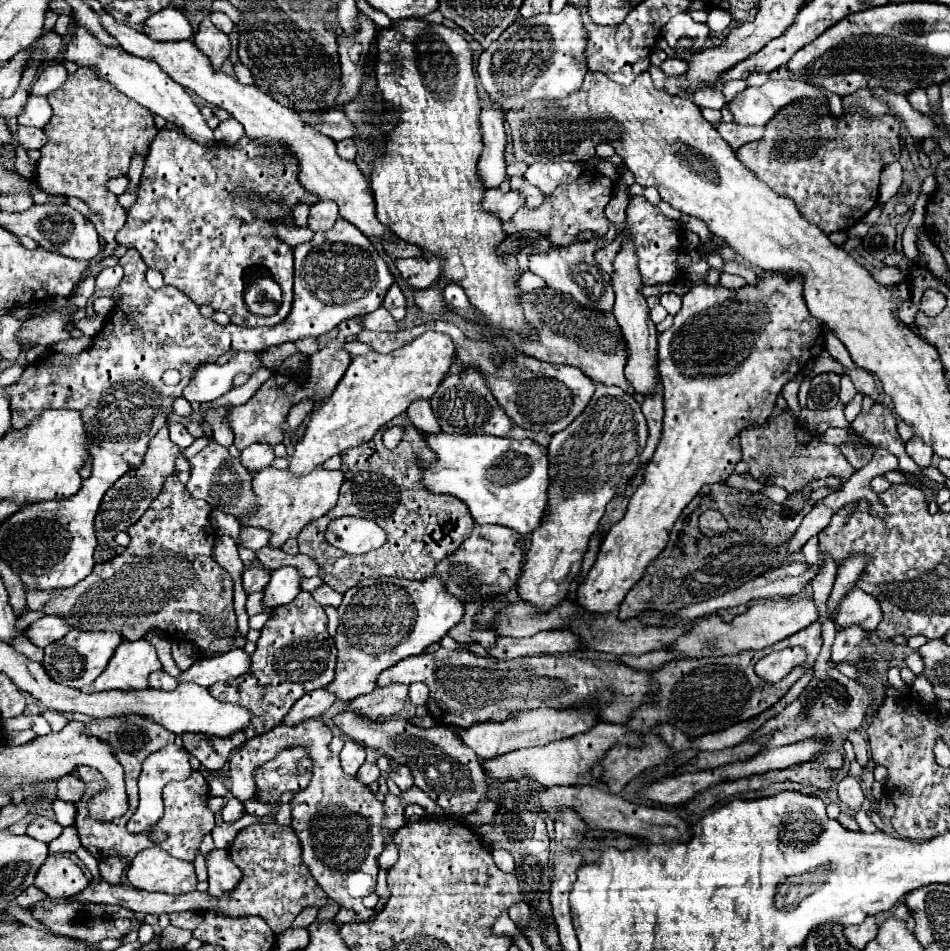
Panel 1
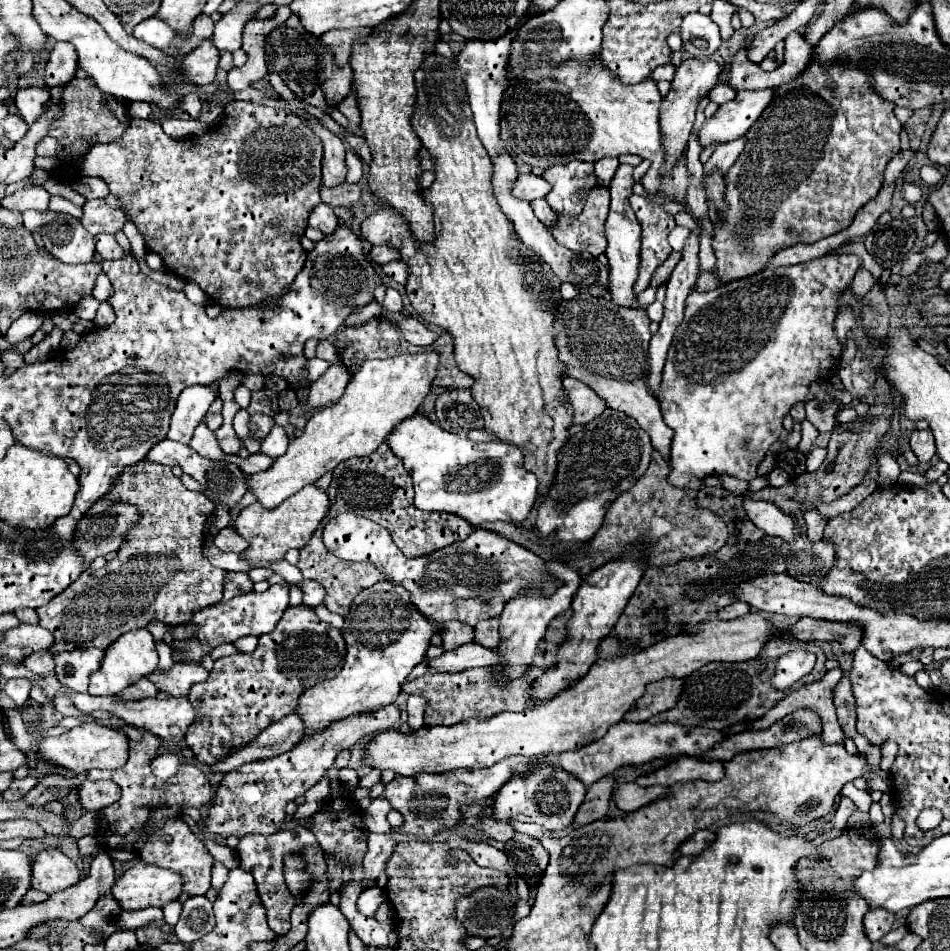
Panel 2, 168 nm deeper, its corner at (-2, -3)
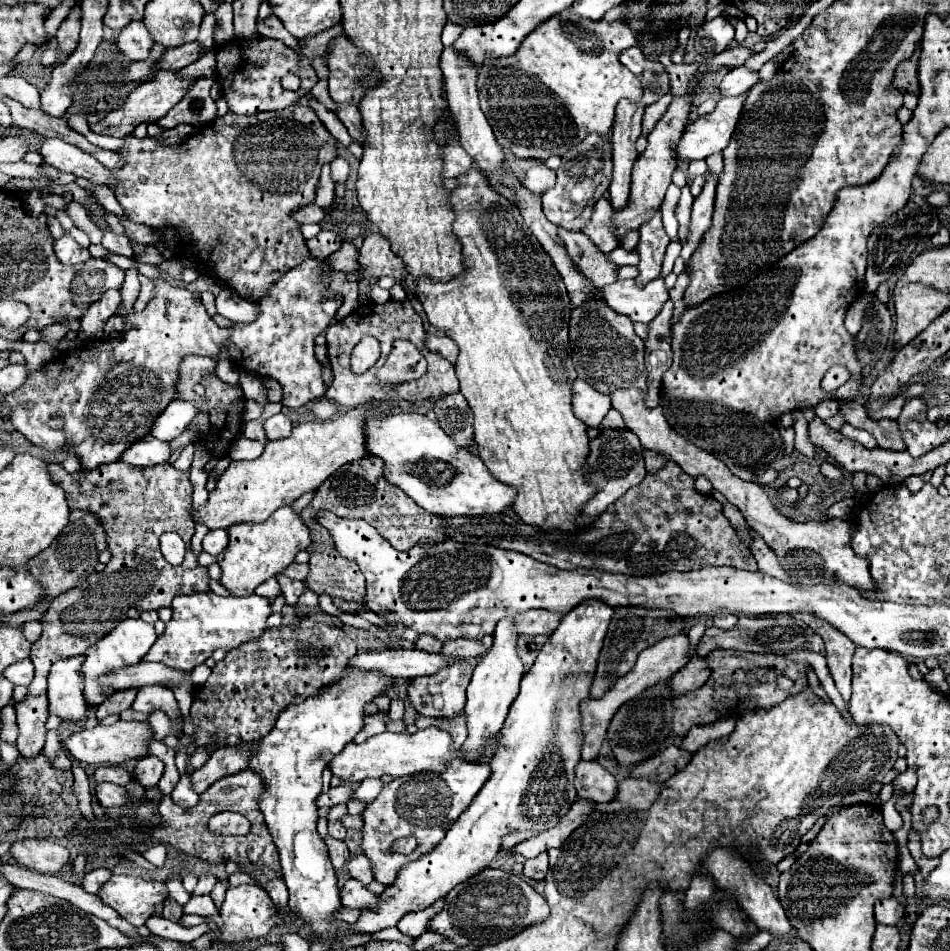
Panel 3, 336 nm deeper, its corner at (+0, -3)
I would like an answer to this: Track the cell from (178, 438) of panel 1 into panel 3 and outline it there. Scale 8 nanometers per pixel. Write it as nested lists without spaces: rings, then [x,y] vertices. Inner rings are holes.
[[[174,400],[172,404],[168,404],[168,408],[154,420],[154,426],[150,430],[150,434],[158,440],[170,442],[172,438],[180,436],[186,426],[190,424],[190,420],[194,420],[198,412],[196,404],[188,404],[184,400]]]

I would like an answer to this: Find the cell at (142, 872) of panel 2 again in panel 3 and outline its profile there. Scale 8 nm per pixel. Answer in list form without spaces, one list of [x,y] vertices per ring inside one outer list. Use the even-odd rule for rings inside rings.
[[[114,874],[100,888],[98,898],[106,906],[114,908],[118,916],[128,920],[132,926],[144,926],[144,922],[168,898],[168,892],[164,882]]]

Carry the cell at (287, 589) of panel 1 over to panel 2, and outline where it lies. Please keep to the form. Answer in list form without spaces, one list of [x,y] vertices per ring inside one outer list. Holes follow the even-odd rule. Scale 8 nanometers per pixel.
[[[274,584],[262,594],[250,592],[250,594],[236,596],[228,602],[218,602],[214,606],[206,606],[206,608],[194,612],[194,616],[192,616],[192,622],[200,626],[198,634],[186,642],[176,640],[172,648],[184,650],[188,654],[190,662],[200,662],[202,656],[212,652],[218,644],[234,642],[242,636],[260,636],[264,632],[272,632],[272,628],[278,624],[280,616],[288,608],[288,592],[290,592],[290,584]]]

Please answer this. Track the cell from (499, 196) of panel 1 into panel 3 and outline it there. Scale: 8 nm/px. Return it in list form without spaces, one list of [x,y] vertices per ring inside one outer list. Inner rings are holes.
[[[536,164],[526,172],[526,180],[522,184],[532,192],[542,194],[556,184],[556,172],[544,164]]]

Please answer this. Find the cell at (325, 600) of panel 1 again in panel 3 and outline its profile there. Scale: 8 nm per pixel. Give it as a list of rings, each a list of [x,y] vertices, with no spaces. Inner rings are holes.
[[[278,576],[276,580],[278,580],[280,588],[282,588],[282,594],[284,594],[286,602],[288,604],[296,604],[298,598],[300,598],[300,594],[304,592],[304,582],[292,580],[292,578],[286,578],[286,576]]]

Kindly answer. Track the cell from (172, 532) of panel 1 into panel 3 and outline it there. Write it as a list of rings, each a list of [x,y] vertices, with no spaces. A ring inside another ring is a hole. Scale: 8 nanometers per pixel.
[[[46,462],[46,468],[64,494],[70,510],[92,512],[106,530],[108,552],[112,560],[104,572],[88,576],[88,584],[72,588],[70,592],[54,598],[54,604],[42,618],[42,638],[32,644],[30,660],[34,664],[34,680],[28,686],[28,694],[16,704],[18,714],[18,752],[22,756],[36,756],[44,748],[46,738],[46,676],[50,666],[58,660],[80,656],[106,636],[120,620],[140,618],[146,610],[158,610],[170,606],[174,596],[208,592],[208,568],[198,566],[196,554],[190,550],[190,538],[194,534],[194,522],[190,520],[192,496],[188,472],[180,472],[170,464],[158,464],[138,468],[124,462],[100,464],[90,472],[68,474],[62,464]],[[164,532],[176,532],[186,542],[186,560],[182,566],[172,566],[160,552],[160,536]]]

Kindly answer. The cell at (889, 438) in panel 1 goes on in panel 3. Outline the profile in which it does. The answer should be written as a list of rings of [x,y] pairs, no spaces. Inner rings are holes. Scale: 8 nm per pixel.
[[[822,400],[822,402],[814,408],[814,412],[816,412],[822,420],[826,420],[826,418],[838,414],[838,400]]]

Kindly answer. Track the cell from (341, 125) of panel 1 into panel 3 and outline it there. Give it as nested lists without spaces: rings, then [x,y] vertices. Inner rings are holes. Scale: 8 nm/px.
[[[446,146],[444,148],[442,176],[444,178],[456,178],[456,176],[466,174],[468,170],[480,170],[476,160],[472,160],[472,156],[468,156],[462,146]]]

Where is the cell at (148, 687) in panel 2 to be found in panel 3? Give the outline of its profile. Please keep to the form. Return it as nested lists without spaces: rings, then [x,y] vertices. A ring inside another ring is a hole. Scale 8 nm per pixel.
[[[126,690],[126,692],[116,692],[112,696],[108,696],[100,706],[98,706],[98,712],[96,712],[96,718],[102,720],[110,714],[120,714],[122,710],[130,708],[132,702],[136,698],[136,690]]]

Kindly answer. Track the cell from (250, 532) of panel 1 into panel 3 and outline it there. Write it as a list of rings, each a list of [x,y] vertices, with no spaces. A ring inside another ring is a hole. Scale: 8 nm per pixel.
[[[210,530],[206,536],[204,536],[204,542],[202,542],[204,550],[212,556],[218,556],[226,546],[228,546],[228,532],[226,530]]]

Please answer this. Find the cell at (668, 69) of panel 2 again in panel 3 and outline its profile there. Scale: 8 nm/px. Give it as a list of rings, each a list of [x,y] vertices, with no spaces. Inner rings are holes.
[[[630,46],[626,50],[620,52],[620,62],[630,68],[636,76],[640,76],[644,70],[652,70],[652,72],[662,72],[664,66],[660,62],[650,62],[644,54],[640,46]]]

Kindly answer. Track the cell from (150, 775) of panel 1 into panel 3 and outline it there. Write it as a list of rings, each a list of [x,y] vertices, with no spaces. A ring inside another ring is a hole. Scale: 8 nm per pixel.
[[[146,756],[140,758],[134,766],[134,778],[144,786],[144,788],[152,788],[158,784],[158,780],[164,774],[164,764],[156,758],[156,756]]]

